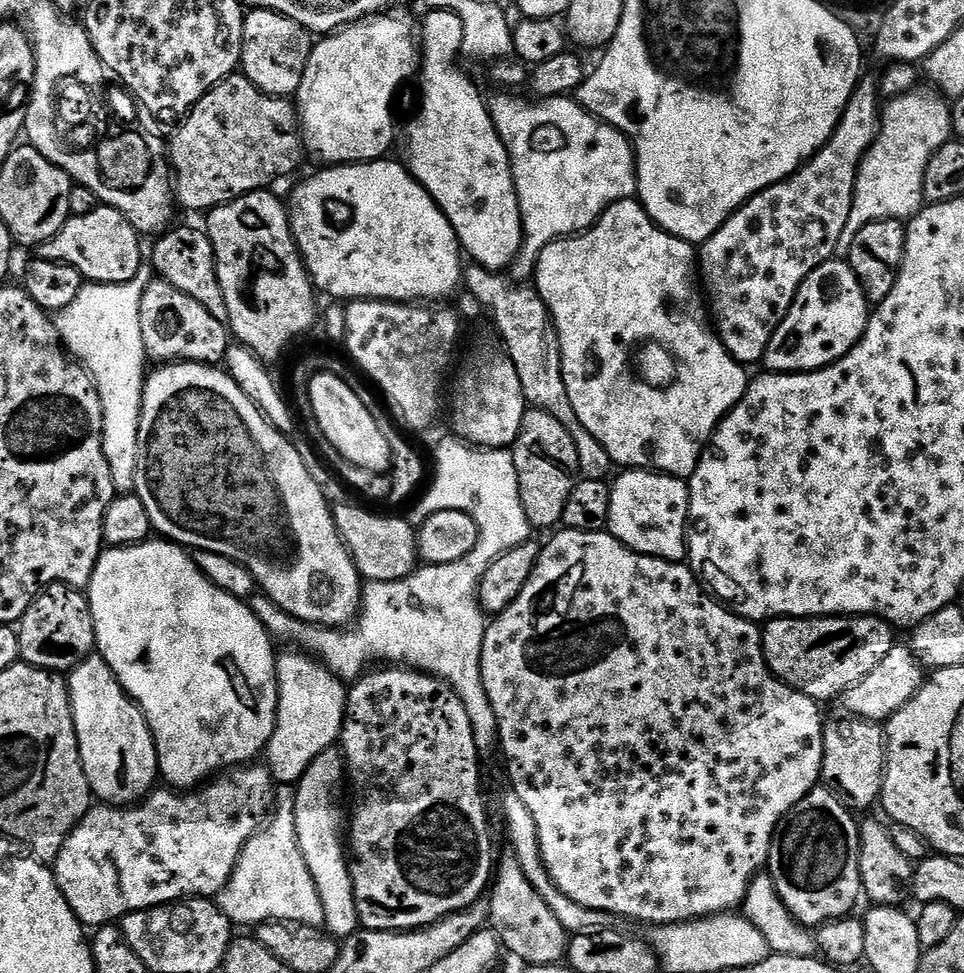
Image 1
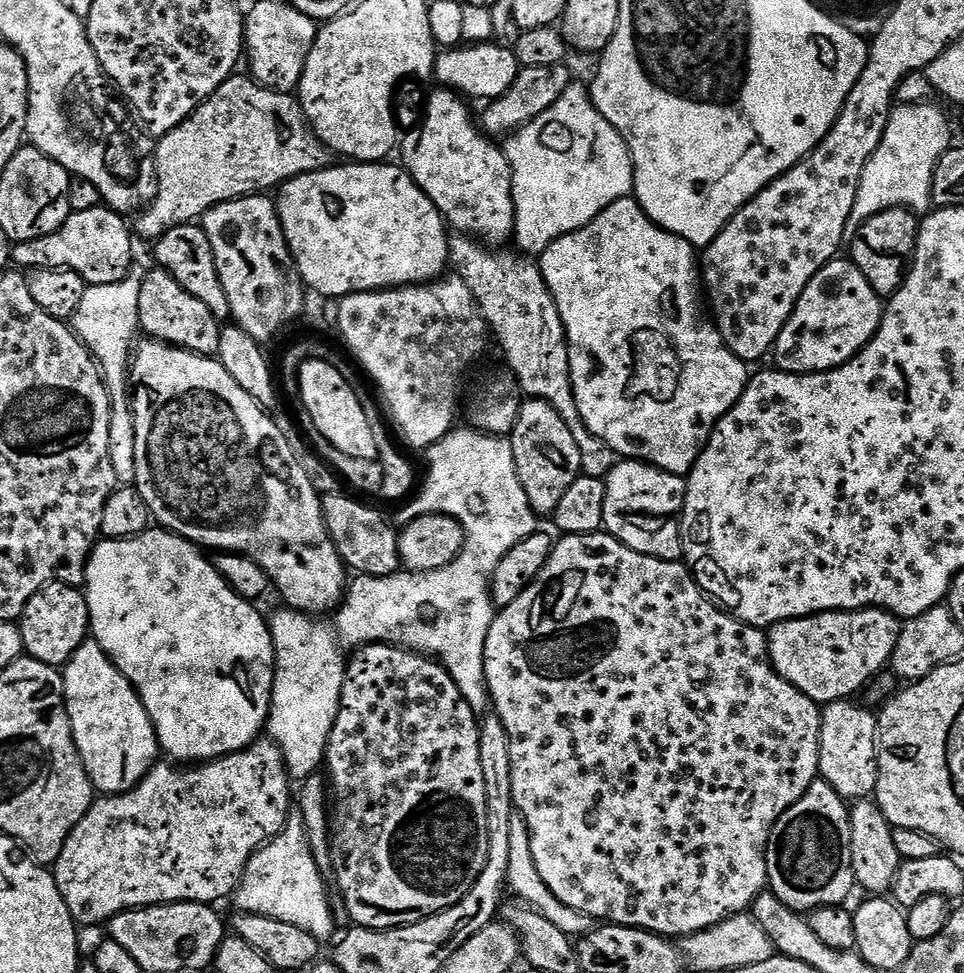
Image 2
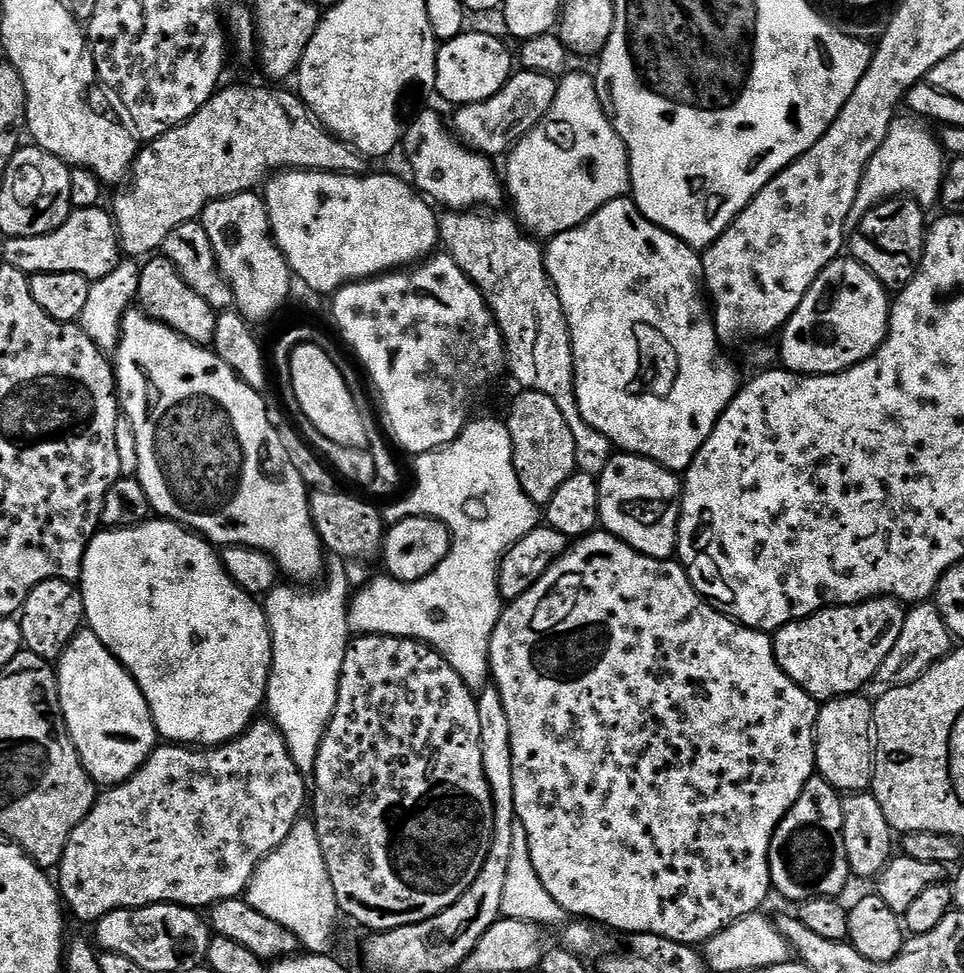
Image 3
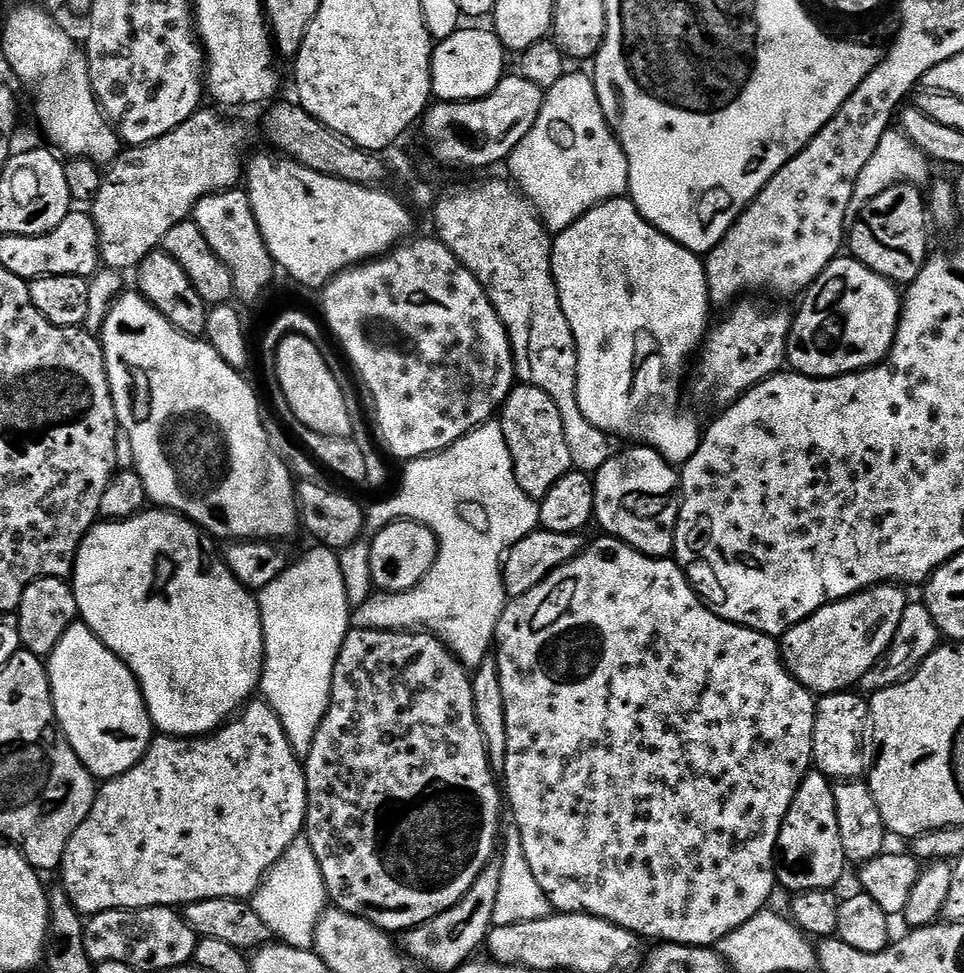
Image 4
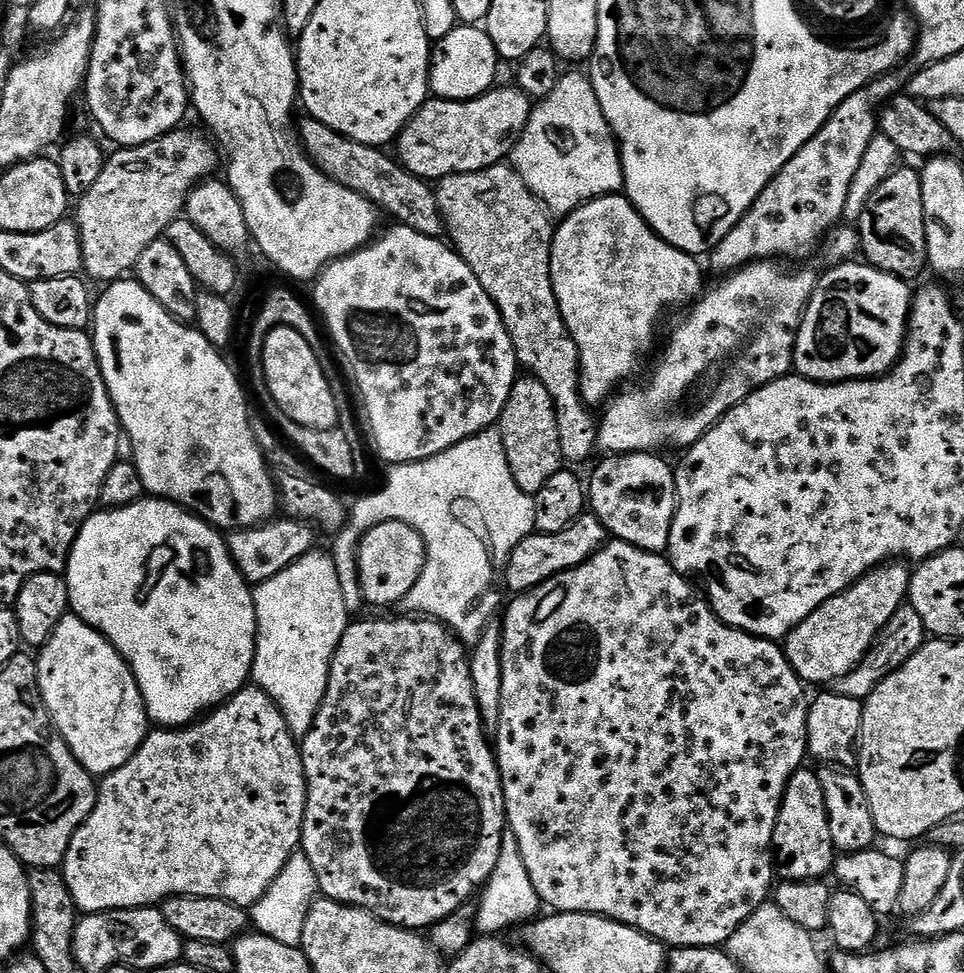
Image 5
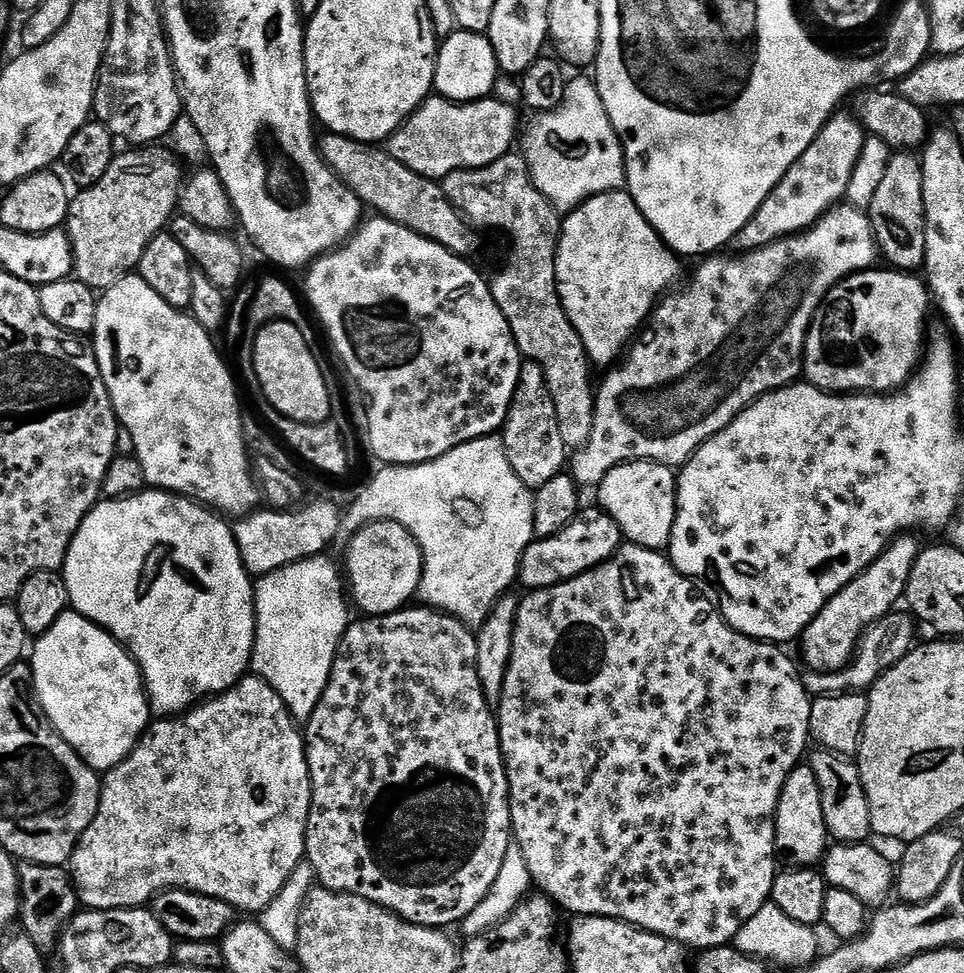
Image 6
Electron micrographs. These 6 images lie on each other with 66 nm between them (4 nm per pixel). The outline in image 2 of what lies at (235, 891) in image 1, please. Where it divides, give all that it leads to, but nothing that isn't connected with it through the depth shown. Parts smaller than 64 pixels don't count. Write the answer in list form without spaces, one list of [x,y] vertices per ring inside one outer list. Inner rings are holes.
[[[293,810],[288,813],[283,830],[250,858],[234,893],[235,907],[241,912],[278,918],[278,922],[298,926],[298,930],[314,934],[316,940],[327,942],[336,928],[336,920],[332,917],[332,904],[328,901],[324,876],[312,853],[302,814]]]

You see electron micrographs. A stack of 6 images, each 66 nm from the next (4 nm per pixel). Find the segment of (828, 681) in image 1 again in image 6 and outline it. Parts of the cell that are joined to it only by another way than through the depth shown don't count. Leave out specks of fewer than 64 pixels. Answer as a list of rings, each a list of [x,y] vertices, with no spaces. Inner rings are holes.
[[[900,534],[895,537],[881,552],[880,556],[864,572],[859,572],[848,585],[838,594],[834,594],[822,606],[822,610],[812,619],[810,626],[806,626],[804,635],[799,637],[800,652],[804,655],[807,666],[813,672],[830,672],[834,669],[843,668],[852,661],[856,654],[856,645],[860,642],[860,637],[864,631],[872,624],[877,624],[883,616],[889,615],[896,603],[905,599],[908,590],[908,578],[910,570],[916,561],[918,545],[912,534]]]

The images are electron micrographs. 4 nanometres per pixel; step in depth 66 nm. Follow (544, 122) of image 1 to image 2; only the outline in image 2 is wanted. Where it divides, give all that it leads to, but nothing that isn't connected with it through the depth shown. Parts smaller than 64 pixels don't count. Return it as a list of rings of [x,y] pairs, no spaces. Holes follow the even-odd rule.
[[[580,82],[573,83],[550,110],[538,114],[538,118],[511,133],[506,140],[506,151],[512,167],[512,197],[516,211],[514,244],[529,258],[538,258],[555,240],[594,222],[606,206],[629,199],[636,186],[632,155],[622,134],[602,118],[589,89],[585,85],[583,88]]]

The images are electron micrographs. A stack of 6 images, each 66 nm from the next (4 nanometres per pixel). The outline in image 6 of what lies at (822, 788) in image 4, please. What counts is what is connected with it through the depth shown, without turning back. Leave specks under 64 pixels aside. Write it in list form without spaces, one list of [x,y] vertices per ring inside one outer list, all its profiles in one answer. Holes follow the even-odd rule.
[[[804,762],[796,765],[782,786],[776,807],[776,850],[781,857],[789,856],[793,865],[810,868],[823,861],[830,847],[826,818],[822,814],[822,794],[814,770]]]

